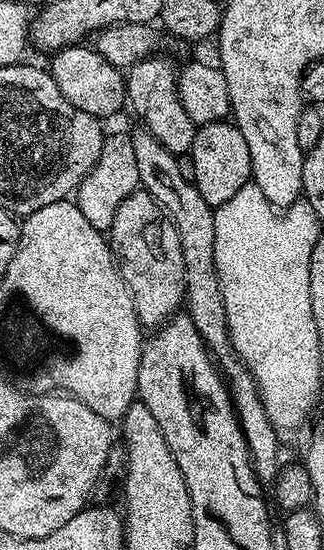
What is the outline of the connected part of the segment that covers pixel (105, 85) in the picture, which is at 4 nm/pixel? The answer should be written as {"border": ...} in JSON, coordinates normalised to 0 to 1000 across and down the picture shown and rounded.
{"border":[[[278,82],[191,85],[151,102],[148,127],[173,147],[185,169],[210,176],[235,198],[259,198],[259,205],[290,211],[306,220],[327,220],[336,209],[361,205],[373,195],[392,193],[389,136],[346,111],[321,111],[309,96]]]}

